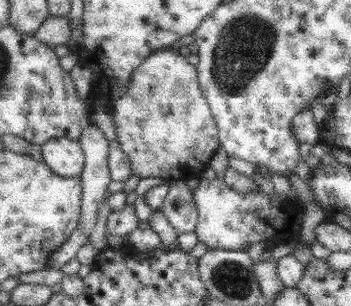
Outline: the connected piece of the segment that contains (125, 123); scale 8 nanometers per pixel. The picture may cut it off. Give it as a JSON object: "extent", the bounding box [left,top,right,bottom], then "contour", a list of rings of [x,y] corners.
{"extent":[111,48,220,179],"contour":[[[164,48],[150,55],[136,69],[126,93],[111,111],[123,152],[132,162],[133,174],[160,179],[202,179],[202,172],[220,149],[219,130],[204,97],[197,67],[186,57]]]}

